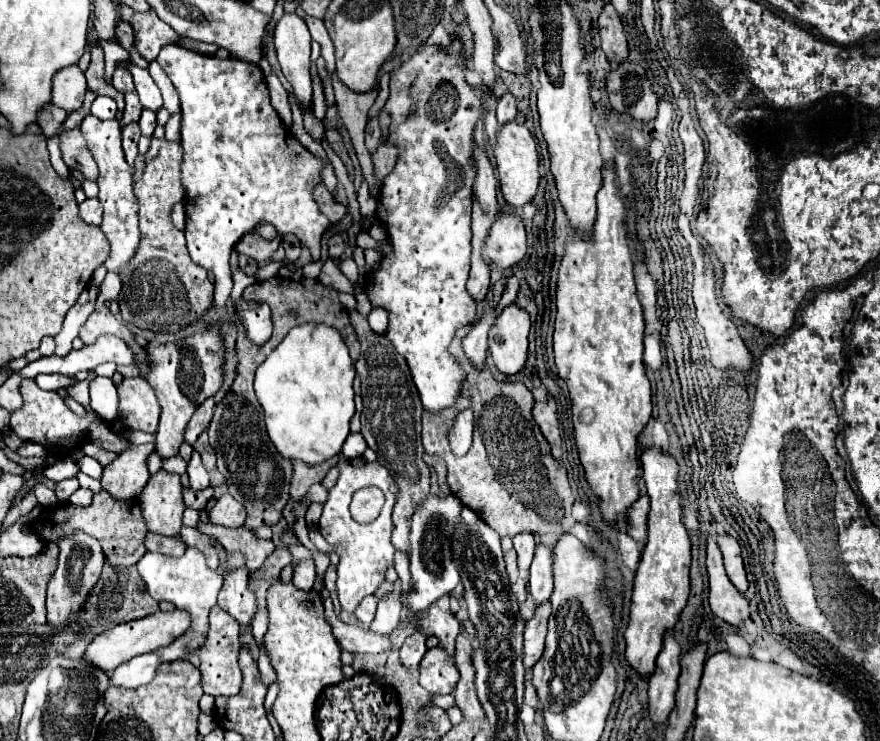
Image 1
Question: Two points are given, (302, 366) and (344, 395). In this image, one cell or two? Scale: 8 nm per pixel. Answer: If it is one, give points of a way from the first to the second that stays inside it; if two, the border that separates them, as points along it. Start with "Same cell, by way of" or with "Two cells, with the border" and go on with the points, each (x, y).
Same cell, by way of (318, 382)

